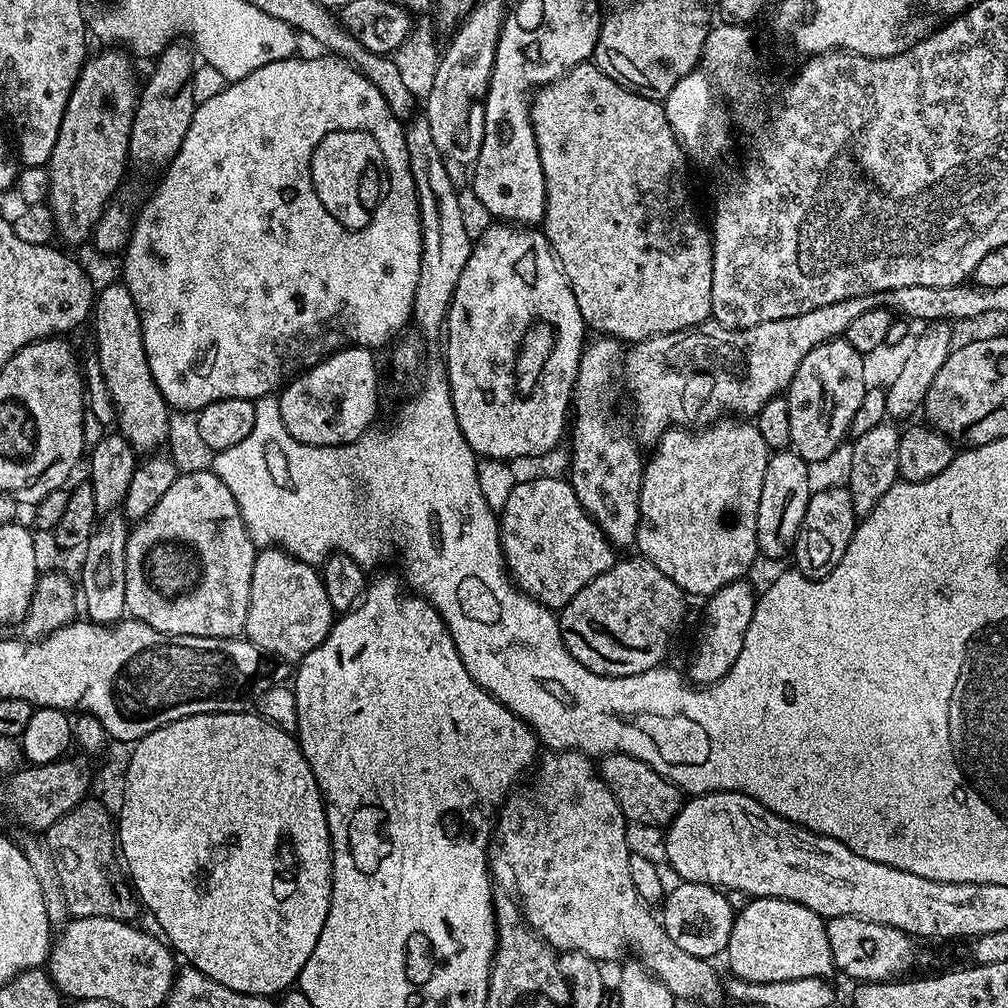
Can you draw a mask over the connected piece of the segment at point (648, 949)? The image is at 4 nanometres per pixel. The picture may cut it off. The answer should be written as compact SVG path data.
M560 750L548 755L552 756L539 757L532 785L513 791L498 813L487 851L491 877L498 884L500 882L504 887L501 889L515 897L524 921L560 952L581 952L597 962L620 962L631 953L653 976L657 976L677 1001L725 1003L726 988L722 980L720 984L720 976L712 965L715 963L703 956L686 954L686 950L670 942L670 934L664 932L657 913L655 916L652 913L655 911L638 898L630 879L626 819L615 794L601 780L597 765L585 753L575 750Z

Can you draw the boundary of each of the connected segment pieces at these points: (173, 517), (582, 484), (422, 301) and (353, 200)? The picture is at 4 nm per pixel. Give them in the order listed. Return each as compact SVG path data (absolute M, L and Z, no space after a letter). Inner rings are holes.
M211 470L177 475L174 486L170 486L170 490L166 490L166 495L158 501L158 506L154 506L154 510L150 510L150 514L146 514L146 518L139 521L129 531L126 542L126 602L124 603L127 615L131 619L146 622L146 626L154 626L154 630L175 636L239 637L244 631L246 614L250 606L250 578L254 574L257 551L256 545L253 544L250 534L242 522L238 502L234 502L234 494L230 494L230 490L226 490L226 482L222 482L222 478L218 478Z
M600 336L599 338L592 338L585 343L584 351L580 354L580 365L578 366L578 374L576 375L576 386L572 393L571 407L574 409L574 419L570 424L570 436L572 432L572 476L570 475L570 483L574 494L578 494L578 502L582 502L582 506L586 510L586 514L590 514L590 518L602 530L602 534L610 543L612 547L617 550L623 548L632 548L636 543L636 535L638 534L638 526L640 525L640 491L642 490L642 478L644 477L644 465L646 463L645 457L640 457L642 451L641 445L638 443L637 437L634 435L634 428L628 425L627 420L616 409L616 402L614 400L614 392L616 384L618 388L618 379L622 374L622 361L626 355L626 348L621 341L613 340L610 336Z
M423 118L413 119L407 125L404 137L406 152L410 154L410 174L418 194L418 214L422 226L422 270L418 274L418 290L414 290L412 320L426 335L432 336L439 328L441 331L445 327L458 278L462 278L462 270L472 253L474 236L468 233L464 208L456 193L459 192L458 186L450 174L446 174L446 166L442 166L442 157L430 135L428 121Z
M338 126L338 128L332 128L326 134L322 134L312 148L310 168L312 168L312 182L314 182L316 190L318 190L318 170L326 168L328 160L332 160L330 162L330 172L332 172L330 176L334 176L336 166L338 166L338 172L340 172L340 178L342 178L342 188L336 186L336 196L342 200L340 204L326 206L320 192L318 192L318 200L324 206L324 210L328 210L332 216L336 216L338 220L342 220L348 226L362 226L366 222L366 214L364 214L362 206L366 204L366 196L370 194L370 188L386 188L388 178L392 178L392 168L390 168L388 156L382 150L378 138L374 138L372 134L374 132L364 130L364 128Z

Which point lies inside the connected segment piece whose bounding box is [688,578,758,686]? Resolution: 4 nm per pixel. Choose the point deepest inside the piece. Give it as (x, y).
(729, 610)

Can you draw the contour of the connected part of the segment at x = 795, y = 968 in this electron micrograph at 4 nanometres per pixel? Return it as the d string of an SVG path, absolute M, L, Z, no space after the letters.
M769 896L749 899L747 906L733 915L730 942L726 949L727 956L731 975L737 980L746 982L786 982L786 978L818 978L819 976L828 978L831 977L831 972L834 972L825 917L814 914L814 910L798 902Z

